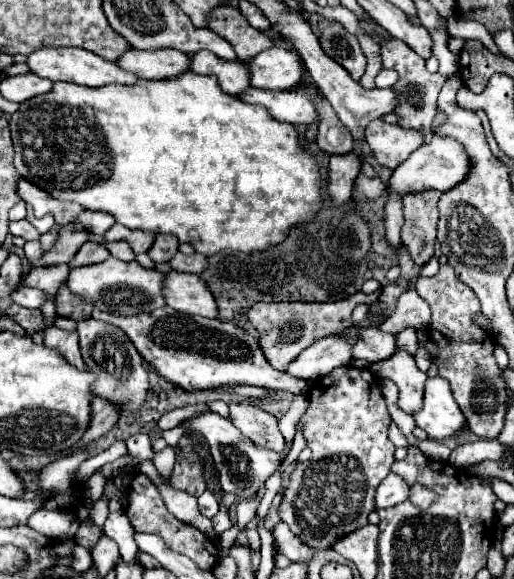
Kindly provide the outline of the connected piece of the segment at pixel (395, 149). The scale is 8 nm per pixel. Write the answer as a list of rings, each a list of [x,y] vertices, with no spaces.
[[[379,118],[367,124],[365,142],[371,146],[381,166],[395,170],[411,156],[411,152],[423,146],[423,132],[413,128],[407,130],[399,124],[387,124]]]

